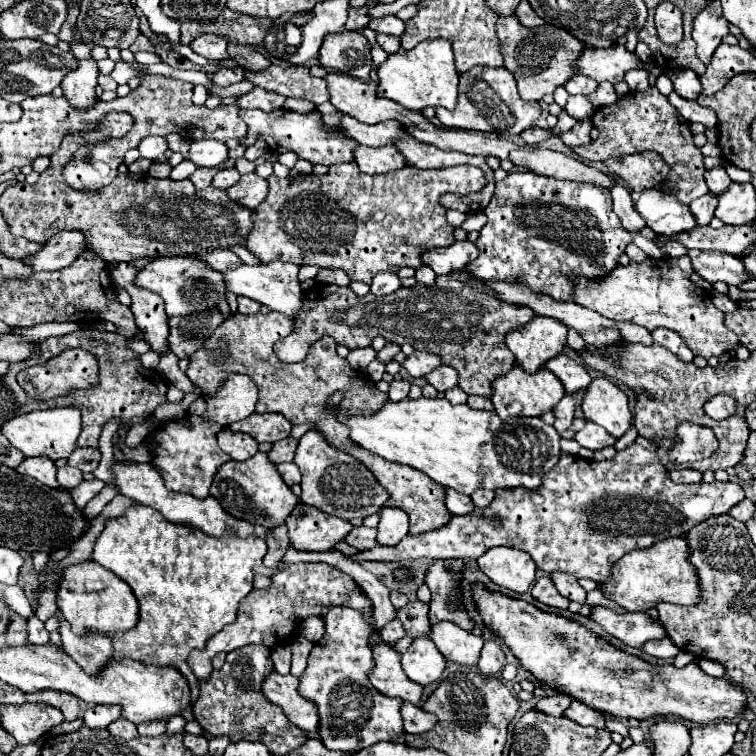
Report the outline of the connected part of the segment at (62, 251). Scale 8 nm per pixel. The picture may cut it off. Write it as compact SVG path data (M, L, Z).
M61 231L51 237L41 251L29 255L25 265L33 265L33 271L57 271L73 263L79 253L85 251L85 237L79 231Z

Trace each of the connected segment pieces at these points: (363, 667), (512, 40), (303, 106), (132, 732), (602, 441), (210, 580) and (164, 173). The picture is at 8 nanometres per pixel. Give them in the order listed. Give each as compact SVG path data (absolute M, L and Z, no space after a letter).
M333 605L333 609L325 613L323 621L325 621L325 635L321 637L321 641L313 645L307 669L299 677L299 687L297 687L297 691L301 691L301 697L315 701L317 705L321 741L325 743L327 749L345 751L345 753L361 751L379 741L397 741L403 735L403 719L399 713L403 701L383 697L381 693L377 693L373 685L369 685L369 671L373 669L373 655L369 643L369 637L373 633L371 625L363 619L361 611L339 605Z
M513 15L499 17L497 37L501 41L501 55L505 61L503 67L513 73L519 87L519 97L523 101L539 101L543 95L553 93L555 87L565 85L565 81L575 73L571 63L577 61L583 47L583 43L565 29L559 29L555 25L527 29L519 25L517 17Z
M287 99L287 101L285 101L285 109L295 111L295 113L311 113L311 111L315 111L317 107L315 107L311 101L303 101L303 99Z
M119 717L117 721L113 721L113 725L109 725L109 731L111 731L111 735L121 737L121 739L133 739L133 737L139 735L137 727L131 721L123 719L123 717Z
M587 421L587 425L575 435L575 441L577 441L581 447L585 447L585 449L597 451L597 449L603 449L603 447L615 445L617 439L613 439L609 433L605 433L603 427L593 425L591 421Z
M143 505L129 507L123 515L109 519L95 541L93 559L105 569L117 573L117 577L125 579L139 601L137 627L129 629L129 633L117 633L117 637L111 637L113 657L131 657L159 667L177 667L187 677L191 692L198 693L199 681L187 665L187 655L193 649L203 649L211 635L235 621L241 599L253 591L253 567L263 563L265 553L267 543L259 537L237 537L233 531L225 531L221 537L211 537L201 529L171 523L161 517L161 513Z
M168 161L153 163L153 165L149 167L149 175L151 175L151 177L157 177L157 179L168 178L171 169L172 167Z

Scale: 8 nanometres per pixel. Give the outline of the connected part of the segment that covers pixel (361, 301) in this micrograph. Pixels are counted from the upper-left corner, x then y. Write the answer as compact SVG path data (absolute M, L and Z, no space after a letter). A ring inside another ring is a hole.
M439 275L433 285L417 283L415 287L401 287L395 293L381 295L381 297L377 297L373 293L367 293L365 297L359 297L349 287L317 283L313 289L309 289L305 293L305 309L301 309L301 317L293 317L293 325L295 325L293 333L275 343L275 353L281 361L295 363L295 361L303 361L307 351L309 351L309 345L313 341L317 341L319 337L325 337L325 335L333 337L337 343L341 343L349 349L369 347L371 339L381 335L387 341L393 341L393 343L399 343L399 345L409 343L409 345L413 345L415 351L425 351L425 353L439 355L441 363L451 365L459 373L459 387L467 395L491 397L491 391L493 391L491 383L495 381L495 377L511 371L513 365L515 365L515 355L505 345L507 331L511 331L519 325L525 325L533 317L535 317L535 313L529 307L503 303L503 301L487 295L485 291L463 285L461 281L453 279L453 275Z

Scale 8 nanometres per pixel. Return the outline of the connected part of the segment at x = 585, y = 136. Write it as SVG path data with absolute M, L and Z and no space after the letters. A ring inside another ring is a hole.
M577 123L573 129L565 131L565 133L559 133L559 139L563 139L563 143L567 147L573 147L573 145L587 145L591 141L589 137L589 131L591 131L591 123Z

